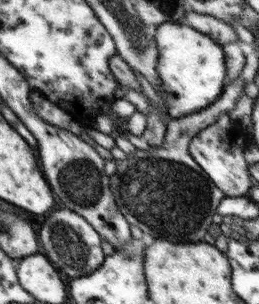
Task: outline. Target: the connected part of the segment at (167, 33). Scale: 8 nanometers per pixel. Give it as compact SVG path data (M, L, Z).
M185 22L158 25L155 41L159 50L156 68L163 84L162 89L156 91L166 103L170 116L185 117L218 100L228 82L225 54L219 42Z

